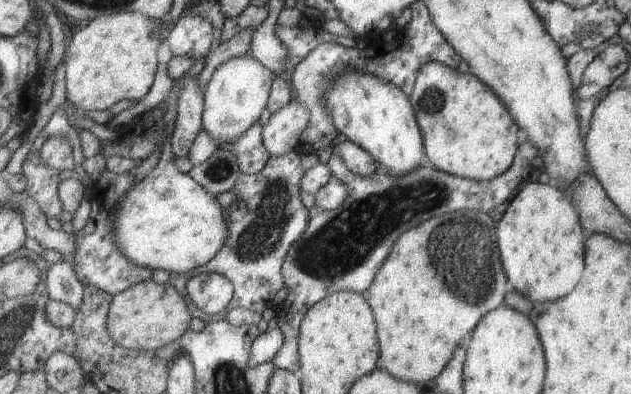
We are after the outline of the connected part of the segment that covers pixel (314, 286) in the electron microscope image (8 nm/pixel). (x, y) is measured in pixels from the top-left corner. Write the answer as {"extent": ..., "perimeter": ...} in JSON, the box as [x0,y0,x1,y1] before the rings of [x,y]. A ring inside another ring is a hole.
{"extent":[270,140,542,377],"perimeter":[[[528,140],[517,144],[513,161],[502,174],[483,181],[451,175],[424,164],[409,173],[396,176],[384,170],[370,176],[360,176],[352,174],[337,152],[332,152],[326,166],[335,179],[346,185],[347,195],[331,211],[323,211],[316,205],[309,208],[304,232],[286,251],[281,273],[287,288],[284,302],[288,304],[288,311],[286,314],[278,314],[277,327],[283,339],[270,362],[276,369],[293,372],[294,376],[299,377],[297,338],[300,321],[309,306],[338,291],[356,291],[365,295],[394,241],[407,228],[452,211],[487,213],[490,208],[512,198],[522,180],[542,164],[539,150],[532,148]]]}

